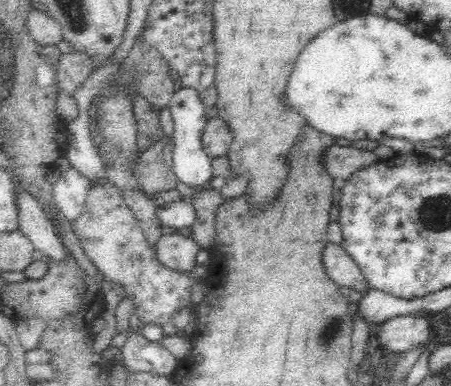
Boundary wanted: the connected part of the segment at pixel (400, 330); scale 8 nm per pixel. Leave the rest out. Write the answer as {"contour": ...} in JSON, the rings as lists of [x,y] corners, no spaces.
{"contour":[[[407,315],[389,319],[374,331],[378,347],[403,353],[423,347],[431,337],[429,321],[419,315]]]}

